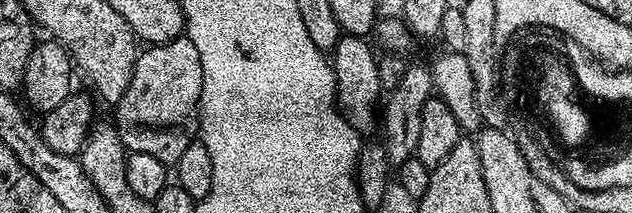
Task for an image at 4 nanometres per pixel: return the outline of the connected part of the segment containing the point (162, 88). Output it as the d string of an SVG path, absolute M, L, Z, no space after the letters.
M185 36L140 49L133 80L129 80L125 96L113 106L113 125L119 131L124 147L133 154L145 152L148 156L157 156L157 160L168 164L181 160L181 152L185 152L199 134L202 83L201 56Z

